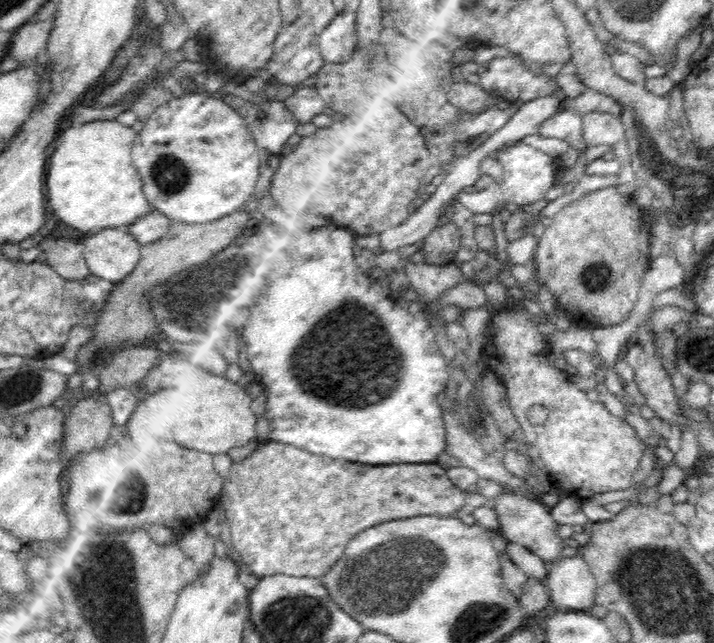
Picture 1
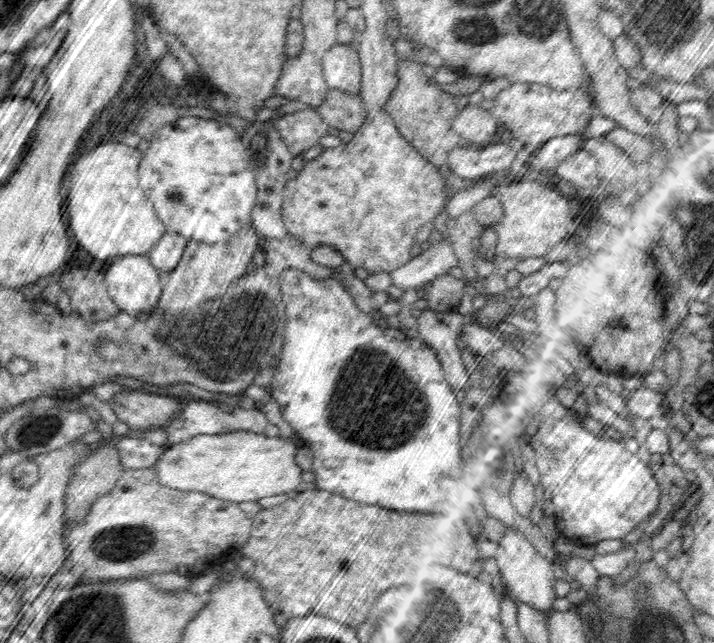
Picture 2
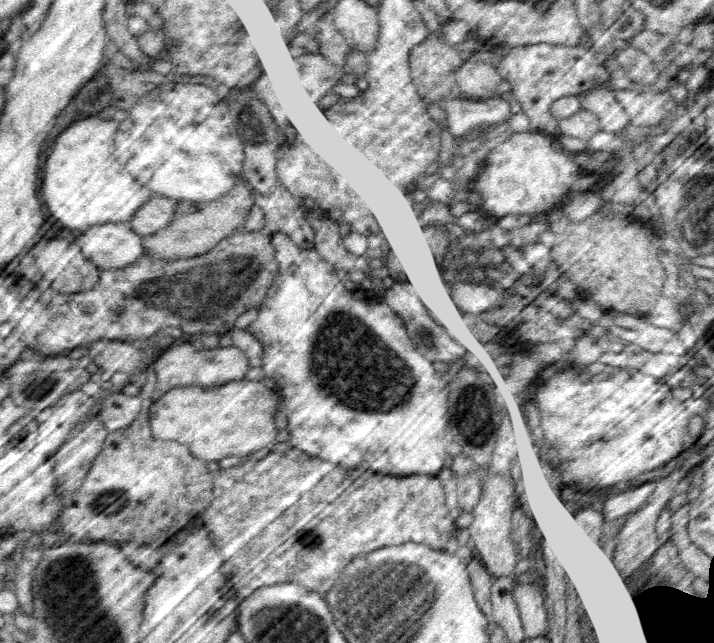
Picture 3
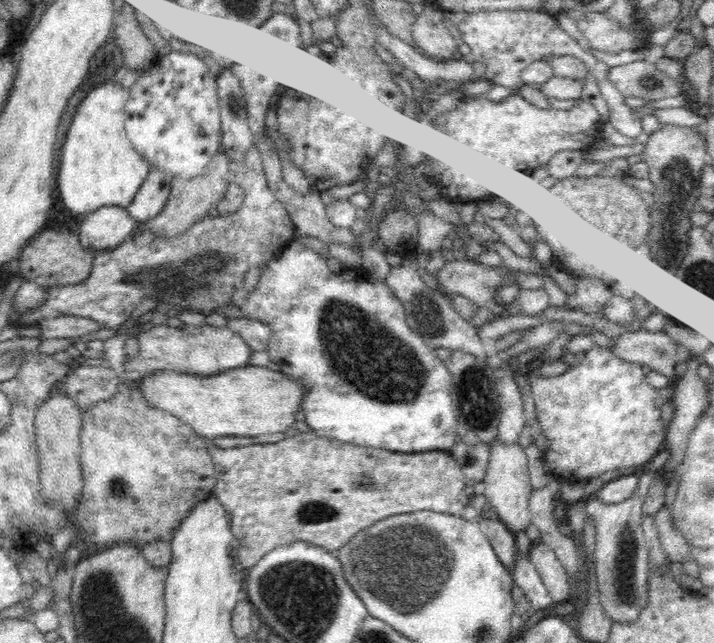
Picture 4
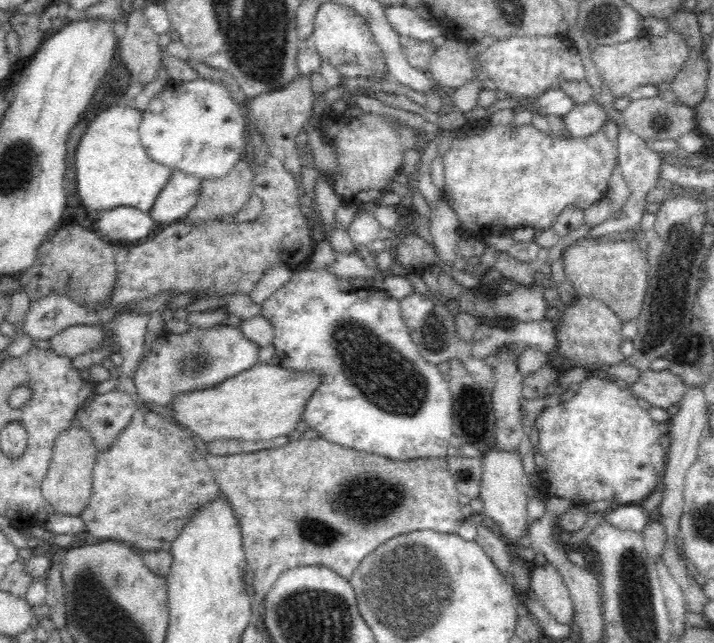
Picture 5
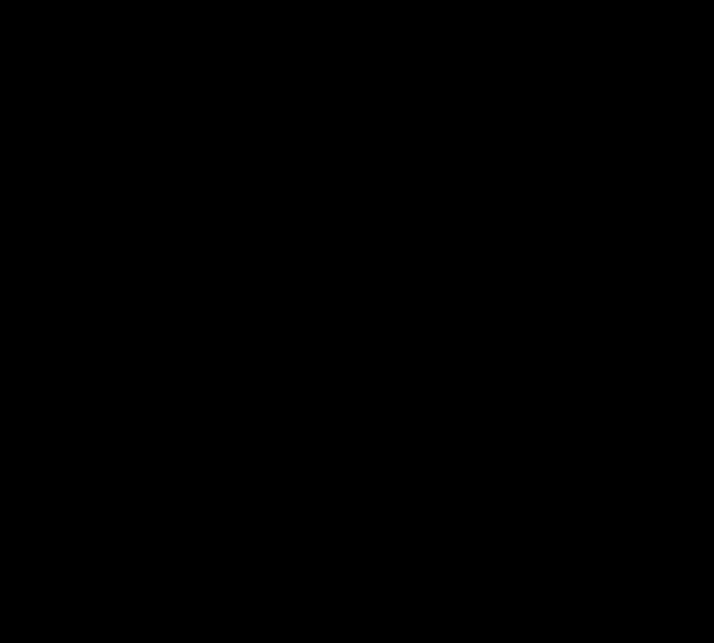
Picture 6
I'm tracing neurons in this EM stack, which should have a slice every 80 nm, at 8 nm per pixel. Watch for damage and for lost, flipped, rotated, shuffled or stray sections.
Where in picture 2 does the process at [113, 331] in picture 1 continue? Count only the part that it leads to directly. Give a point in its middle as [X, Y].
[205, 271]

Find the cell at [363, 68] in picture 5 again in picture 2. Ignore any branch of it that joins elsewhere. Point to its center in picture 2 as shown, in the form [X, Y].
[342, 69]

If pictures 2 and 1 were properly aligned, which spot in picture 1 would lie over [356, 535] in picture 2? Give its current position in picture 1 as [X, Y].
[325, 486]

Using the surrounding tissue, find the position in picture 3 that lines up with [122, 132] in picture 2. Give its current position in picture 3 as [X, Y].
[96, 108]

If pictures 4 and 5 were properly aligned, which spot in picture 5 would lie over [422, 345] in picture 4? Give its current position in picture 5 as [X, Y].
[425, 360]

